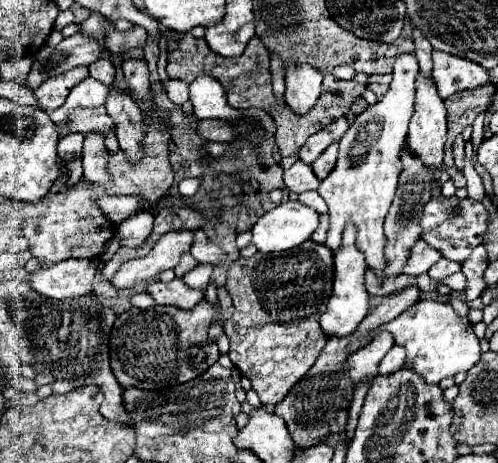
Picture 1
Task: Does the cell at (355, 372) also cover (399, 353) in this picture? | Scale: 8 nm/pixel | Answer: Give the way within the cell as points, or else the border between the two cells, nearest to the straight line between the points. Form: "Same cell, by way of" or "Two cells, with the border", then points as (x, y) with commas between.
Two cells, with the border (379, 375), (379, 362), (385, 357), (385, 354), (387, 354), (387, 352), (390, 350), (390, 347), (393, 347), (394, 343)

